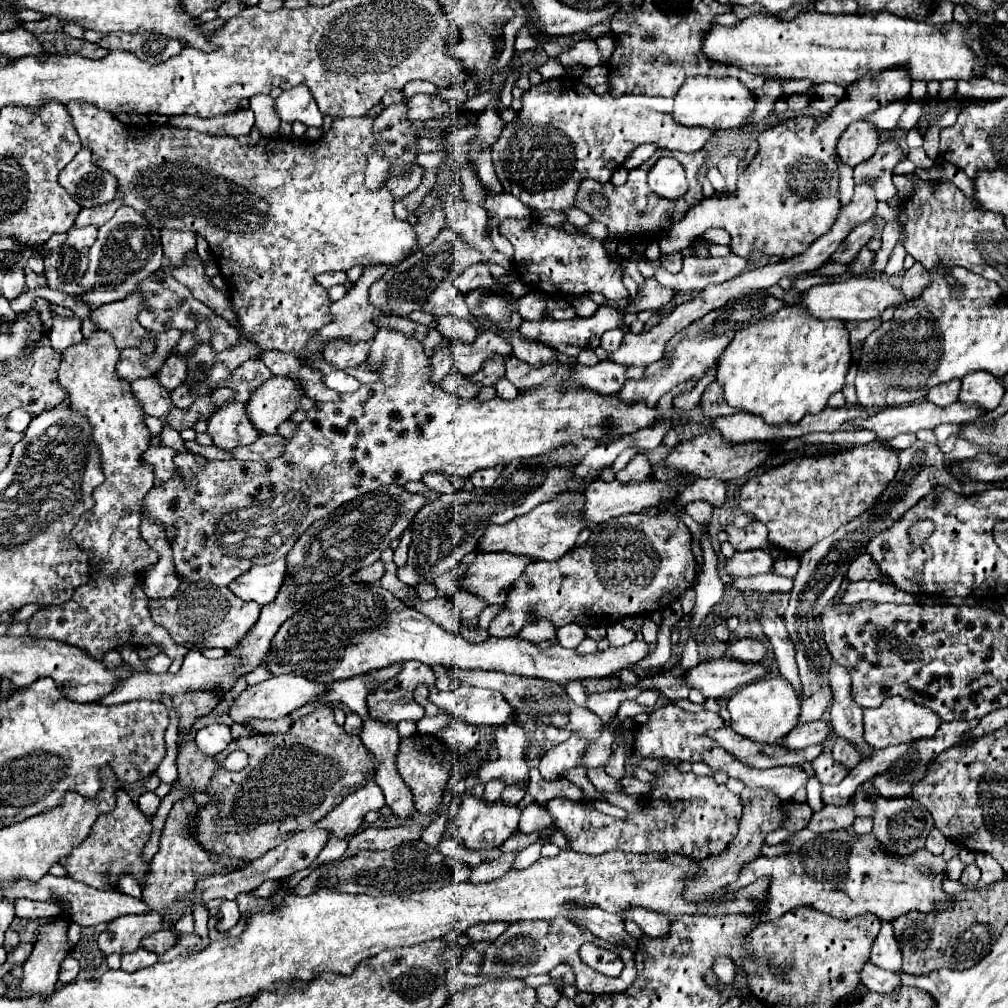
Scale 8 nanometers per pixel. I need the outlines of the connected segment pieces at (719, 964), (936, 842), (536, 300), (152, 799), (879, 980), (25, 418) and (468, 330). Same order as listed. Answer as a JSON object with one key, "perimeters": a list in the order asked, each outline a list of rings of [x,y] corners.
{"perimeters":[[[[719,956],[714,962],[713,972],[724,984],[733,984],[736,975],[734,963],[727,956]]],[[[932,830],[930,834],[928,834],[928,838],[926,838],[926,850],[928,852],[932,852],[932,854],[942,854],[942,850],[944,850],[944,844],[946,844],[946,838],[944,838],[944,834],[942,832],[936,832],[936,830]]],[[[532,290],[524,296],[516,296],[516,312],[524,320],[542,320],[544,306],[546,306],[546,296],[542,292]]],[[[144,792],[140,798],[138,798],[138,808],[146,814],[146,816],[152,816],[160,806],[160,798],[156,796],[156,792]]],[[[866,962],[862,966],[862,972],[860,972],[860,982],[864,986],[868,986],[868,990],[874,990],[874,992],[882,992],[882,994],[890,994],[894,992],[896,988],[900,988],[900,978],[884,968],[878,968],[874,966],[872,962]]],[[[14,410],[6,416],[6,426],[14,432],[24,432],[28,428],[30,420],[32,420],[32,414],[28,414],[24,410]]],[[[440,316],[436,322],[438,322],[436,330],[450,340],[462,340],[462,342],[472,344],[478,336],[478,330],[472,324],[464,320],[456,320],[454,316]]]]}

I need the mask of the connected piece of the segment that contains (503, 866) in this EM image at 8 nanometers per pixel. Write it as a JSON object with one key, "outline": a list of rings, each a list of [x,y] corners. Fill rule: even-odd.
{"outline":[[[508,852],[508,854],[502,854],[502,858],[488,860],[474,866],[470,870],[470,884],[480,884],[480,882],[490,882],[490,880],[500,878],[504,872],[510,870],[514,858],[516,858],[516,852]]]}

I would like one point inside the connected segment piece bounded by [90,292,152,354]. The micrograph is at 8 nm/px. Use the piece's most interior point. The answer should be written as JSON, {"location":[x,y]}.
{"location":[120,318]}

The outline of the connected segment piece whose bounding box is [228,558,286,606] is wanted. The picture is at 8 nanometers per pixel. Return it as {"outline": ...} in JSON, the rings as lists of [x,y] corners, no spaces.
{"outline":[[[280,558],[266,566],[252,566],[240,580],[234,580],[228,588],[242,600],[254,600],[258,604],[270,604],[286,578],[286,558]]]}

